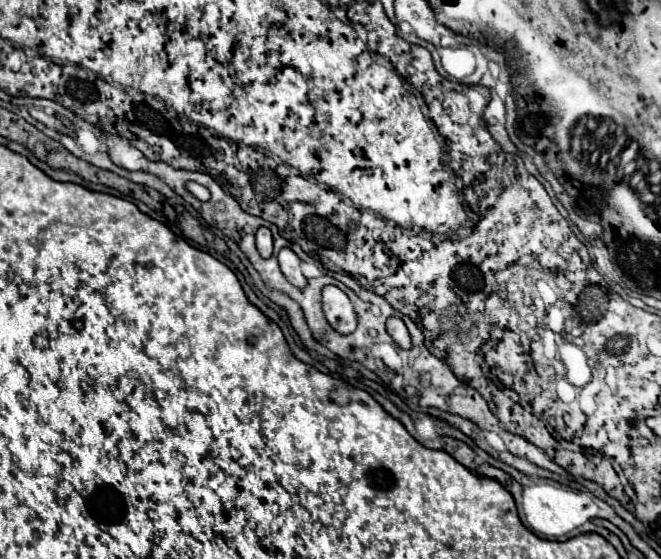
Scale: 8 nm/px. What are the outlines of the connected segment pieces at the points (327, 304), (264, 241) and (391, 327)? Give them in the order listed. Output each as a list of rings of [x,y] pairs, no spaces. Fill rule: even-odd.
[[[334,285],[322,289],[322,311],[332,329],[340,335],[348,335],[356,329],[356,311],[344,291]]]
[[[260,227],[256,231],[256,249],[258,249],[260,257],[264,257],[264,259],[272,257],[272,233],[270,233],[270,229]]]
[[[388,317],[388,321],[386,321],[386,331],[390,333],[390,337],[394,339],[394,343],[396,343],[400,349],[410,349],[410,347],[412,347],[412,343],[410,343],[410,333],[408,333],[408,329],[406,329],[406,325],[404,325],[402,319],[398,319],[398,317]]]

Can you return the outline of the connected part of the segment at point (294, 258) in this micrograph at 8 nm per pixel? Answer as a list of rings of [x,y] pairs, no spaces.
[[[282,249],[278,253],[278,263],[280,263],[280,271],[294,287],[306,287],[308,281],[300,271],[300,259],[292,249]]]

